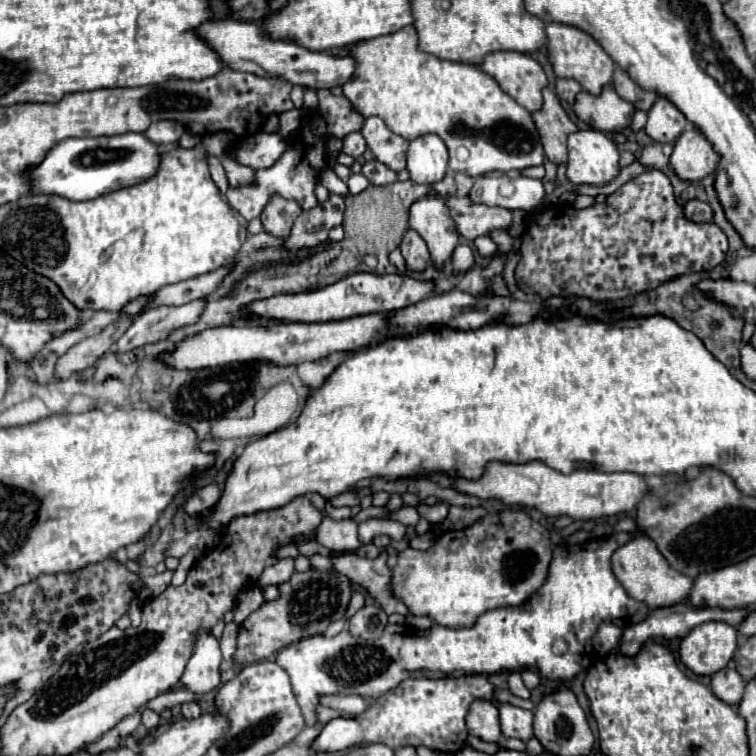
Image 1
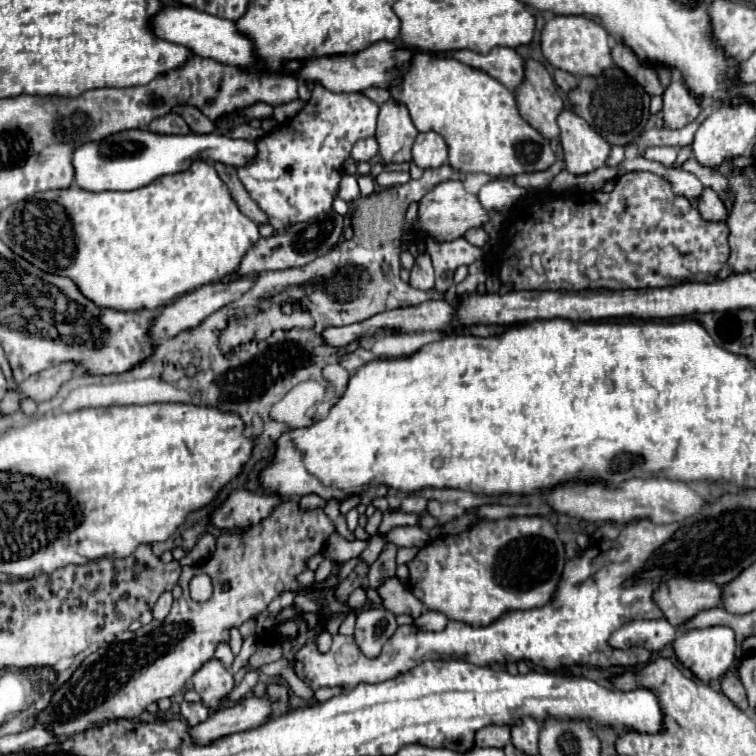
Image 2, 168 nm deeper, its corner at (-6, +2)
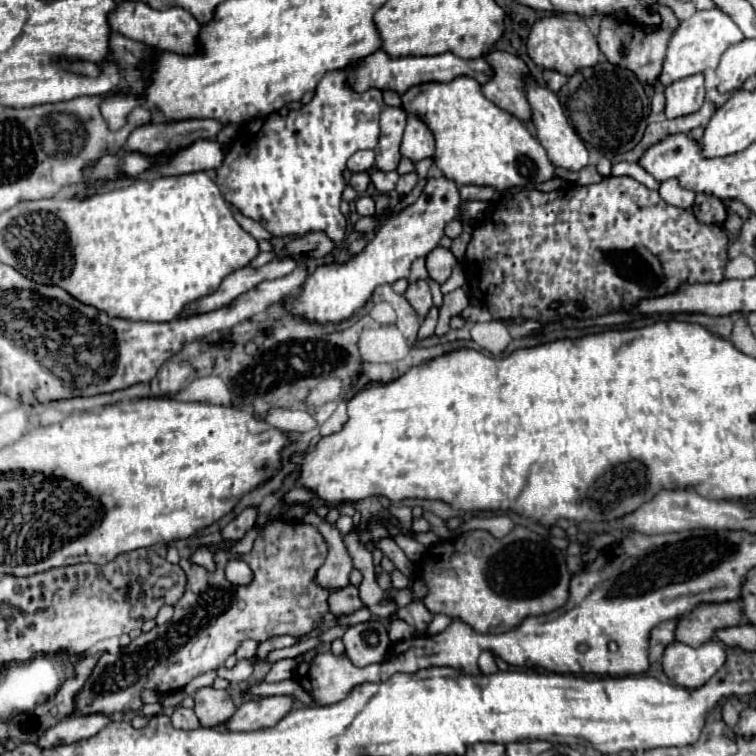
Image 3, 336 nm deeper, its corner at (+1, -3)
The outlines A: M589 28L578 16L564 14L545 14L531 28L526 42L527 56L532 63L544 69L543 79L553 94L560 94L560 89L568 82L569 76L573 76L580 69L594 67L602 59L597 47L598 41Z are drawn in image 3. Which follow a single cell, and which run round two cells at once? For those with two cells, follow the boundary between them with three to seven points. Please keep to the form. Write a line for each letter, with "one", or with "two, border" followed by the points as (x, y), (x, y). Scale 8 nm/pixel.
A: two, border (544, 70), (556, 70), (568, 77)

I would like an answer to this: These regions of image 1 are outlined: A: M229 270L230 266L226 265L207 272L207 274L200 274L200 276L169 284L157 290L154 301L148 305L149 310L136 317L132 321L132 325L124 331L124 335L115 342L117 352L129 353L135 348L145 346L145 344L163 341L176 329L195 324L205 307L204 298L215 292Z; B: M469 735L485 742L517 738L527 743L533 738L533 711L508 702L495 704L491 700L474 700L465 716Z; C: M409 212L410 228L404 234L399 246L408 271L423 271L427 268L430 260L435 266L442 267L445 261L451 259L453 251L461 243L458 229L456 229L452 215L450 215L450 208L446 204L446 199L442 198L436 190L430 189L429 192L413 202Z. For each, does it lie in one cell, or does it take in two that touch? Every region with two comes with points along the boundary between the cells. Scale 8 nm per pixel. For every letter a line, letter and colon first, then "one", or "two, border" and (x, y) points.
A: two, border (203, 299), (194, 299), (182, 305), (160, 304), (149, 309)
B: two, border (498, 704), (498, 720), (502, 737)
C: two, border (410, 228), (415, 229), (421, 236), (427, 246), (431, 259)

